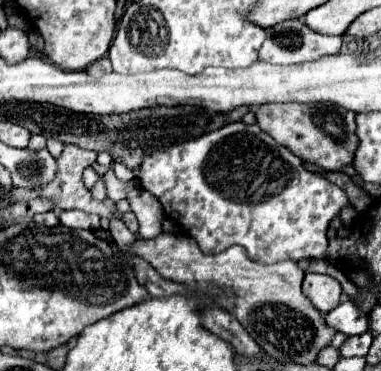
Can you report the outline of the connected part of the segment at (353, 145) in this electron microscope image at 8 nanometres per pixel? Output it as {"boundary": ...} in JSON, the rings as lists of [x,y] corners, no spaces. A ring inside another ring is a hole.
{"boundary":[[[265,104],[257,108],[257,124],[301,160],[309,160],[327,172],[339,172],[353,164],[353,154],[359,146],[359,138],[355,136],[355,114],[345,112],[341,116],[341,108],[333,104]],[[325,124],[333,124],[337,130],[327,130]]]}

